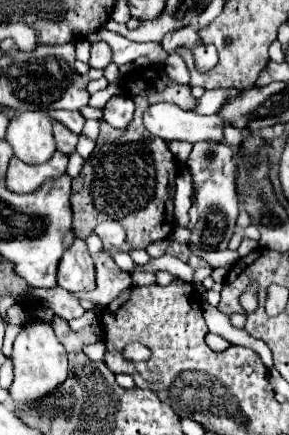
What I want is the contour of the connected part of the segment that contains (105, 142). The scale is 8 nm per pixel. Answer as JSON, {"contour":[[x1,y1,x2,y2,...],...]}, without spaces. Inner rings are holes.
{"contour":[[162,67,134,69,122,81,128,97,136,103,136,113,124,131,116,131,100,119,100,137,96,141,94,155,86,161,82,175,72,181,70,201,74,211,74,233,80,239,86,239,98,223,110,219,124,225,128,241,134,249,146,249,150,243,166,239,172,233,174,215,170,209,170,197,178,177,178,161,164,139,152,137,144,131,142,115,146,107,150,107,150,99,174,99,174,103,182,109,196,109,198,101,192,97,188,85,172,81],[134,81,140,83,140,91,134,91]]}

